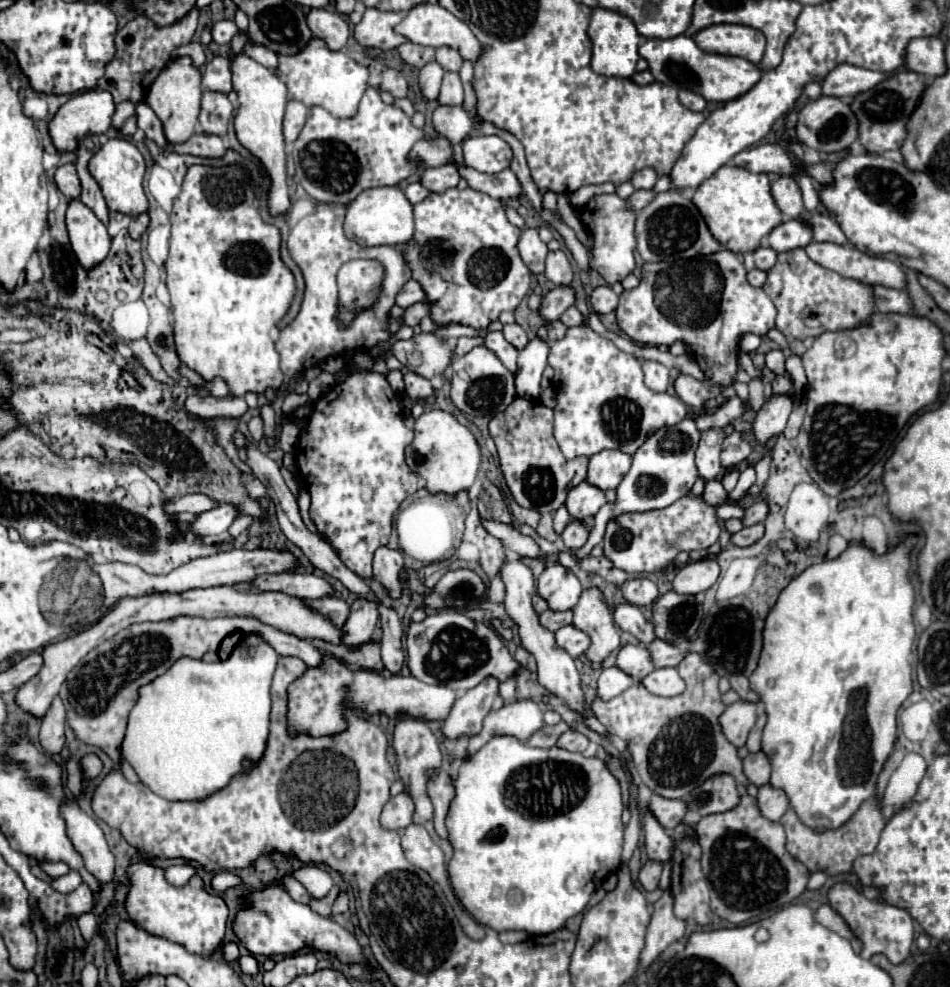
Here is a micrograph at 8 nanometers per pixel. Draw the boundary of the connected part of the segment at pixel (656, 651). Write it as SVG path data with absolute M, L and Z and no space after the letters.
M653 640L647 650L651 652L651 658L655 662L657 668L663 668L663 666L679 666L679 662L689 654L689 650L683 650L679 646L671 646L669 642L663 642L663 640Z

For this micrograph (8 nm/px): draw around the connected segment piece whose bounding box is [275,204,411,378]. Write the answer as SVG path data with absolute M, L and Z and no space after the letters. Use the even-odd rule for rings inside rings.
M319 204L317 212L305 216L291 228L287 248L291 258L299 264L305 276L305 296L301 302L301 310L297 318L281 330L279 340L275 344L281 356L281 370L285 378L297 376L311 366L319 366L329 356L339 356L345 352L355 350L371 350L379 342L387 342L391 338L389 332L389 310L395 304L397 292L403 284L411 278L411 268L407 266L403 252L393 246L379 246L379 248L365 248L357 242L349 240L343 234L343 220L345 220L345 206L341 204ZM351 258L373 258L383 262L385 266L385 280L379 304L375 304L369 312L361 312L347 328L341 328L335 322L337 316L337 272L339 268L349 262Z

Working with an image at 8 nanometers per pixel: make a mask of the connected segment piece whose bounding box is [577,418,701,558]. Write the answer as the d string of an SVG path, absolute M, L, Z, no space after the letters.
M685 418L683 422L679 422L675 426L657 430L653 436L649 436L645 440L645 444L633 454L631 470L625 474L623 482L617 488L617 502L605 504L593 516L593 528L591 528L589 540L577 552L579 558L585 558L591 552L591 548L603 540L605 526L611 518L615 518L623 512L645 512L645 510L653 510L653 508L665 508L665 506L673 504L675 500L683 498L691 490L691 486L695 484L695 480L699 476L697 466L695 466L695 450L699 444L699 434L701 432L697 430L695 422Z

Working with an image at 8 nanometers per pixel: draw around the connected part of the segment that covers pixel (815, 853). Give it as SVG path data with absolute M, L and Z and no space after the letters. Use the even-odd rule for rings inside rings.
M869 800L863 802L863 806L857 810L857 814L853 814L843 826L839 826L837 830L823 830L823 832L813 832L809 826L805 826L799 816L795 814L793 808L789 808L785 812L785 816L781 818L781 824L787 832L787 850L799 860L803 862L811 872L817 870L827 870L829 874L841 874L841 872L851 872L853 868L853 860L857 856L863 854L871 854L877 848L881 830L885 828L885 816L883 816L883 806L877 800ZM849 854L851 854L851 862L849 862Z

